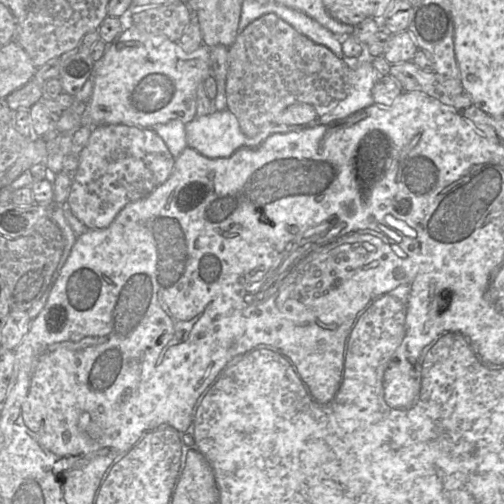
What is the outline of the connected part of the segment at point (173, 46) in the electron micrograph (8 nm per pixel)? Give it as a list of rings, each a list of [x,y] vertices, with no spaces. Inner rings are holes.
[[[127,23],[118,38],[106,48],[103,57],[94,63],[94,84],[87,109],[81,117],[81,126],[94,128],[99,125],[124,124],[152,128],[170,120],[188,124],[196,118],[197,88],[211,75],[210,49],[203,44],[193,52],[185,52],[177,42],[154,39]]]

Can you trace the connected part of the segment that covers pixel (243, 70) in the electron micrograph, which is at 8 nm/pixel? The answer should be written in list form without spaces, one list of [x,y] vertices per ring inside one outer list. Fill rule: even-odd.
[[[264,14],[238,33],[235,42],[228,48],[226,109],[236,116],[241,131],[247,137],[254,137],[263,127],[274,124],[277,116],[292,104],[310,104],[319,117],[323,116],[331,112],[350,92],[348,61],[338,58],[329,48],[299,33],[276,14]]]

